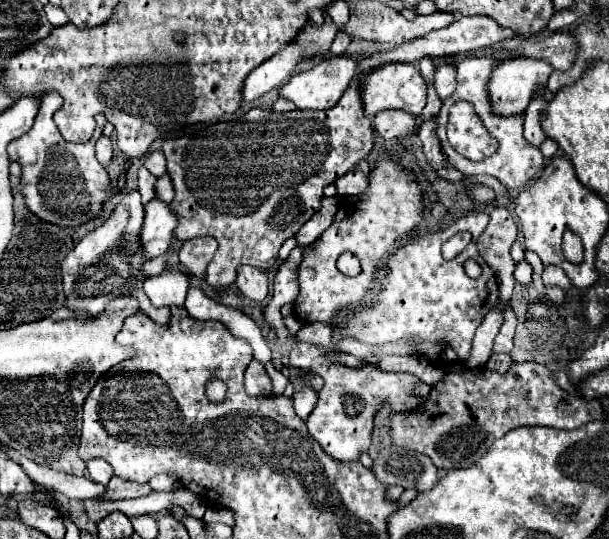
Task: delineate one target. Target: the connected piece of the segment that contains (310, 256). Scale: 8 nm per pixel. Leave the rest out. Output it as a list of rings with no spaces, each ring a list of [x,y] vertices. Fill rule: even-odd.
[[[382,157],[376,169],[370,173],[370,185],[362,193],[356,203],[352,215],[350,207],[340,207],[340,215],[336,215],[334,223],[320,235],[312,249],[304,251],[302,265],[298,269],[300,295],[294,303],[294,311],[298,319],[306,323],[332,323],[334,315],[342,313],[348,307],[358,305],[362,297],[366,297],[368,287],[376,279],[376,265],[388,255],[390,245],[396,243],[398,237],[412,231],[422,221],[422,191],[418,183],[412,183],[410,173],[396,165],[390,157]],[[350,251],[356,253],[362,263],[362,273],[356,277],[348,277],[336,269],[336,259],[340,253]]]

